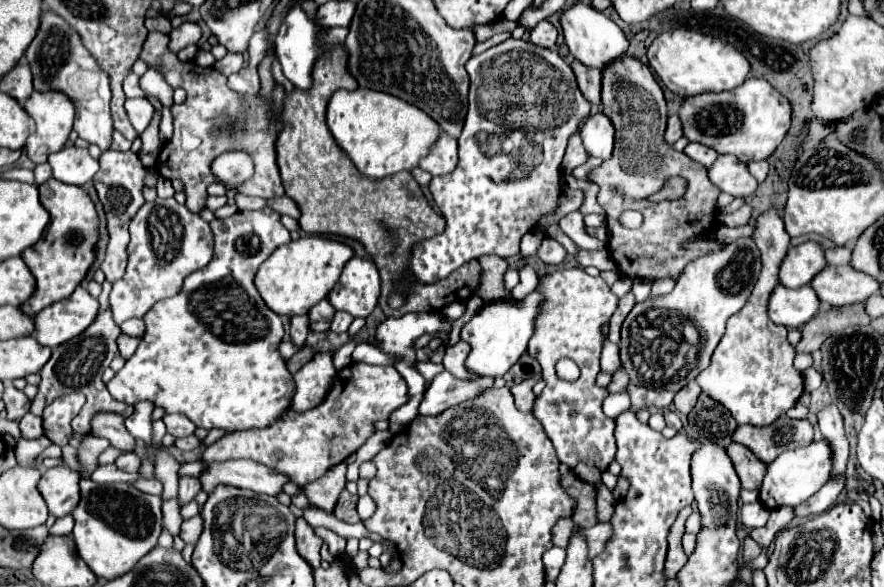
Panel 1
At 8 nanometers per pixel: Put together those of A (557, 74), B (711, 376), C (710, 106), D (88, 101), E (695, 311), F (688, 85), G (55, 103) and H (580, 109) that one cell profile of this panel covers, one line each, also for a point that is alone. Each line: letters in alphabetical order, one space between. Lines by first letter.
A H
B
C
D
E
F
G

